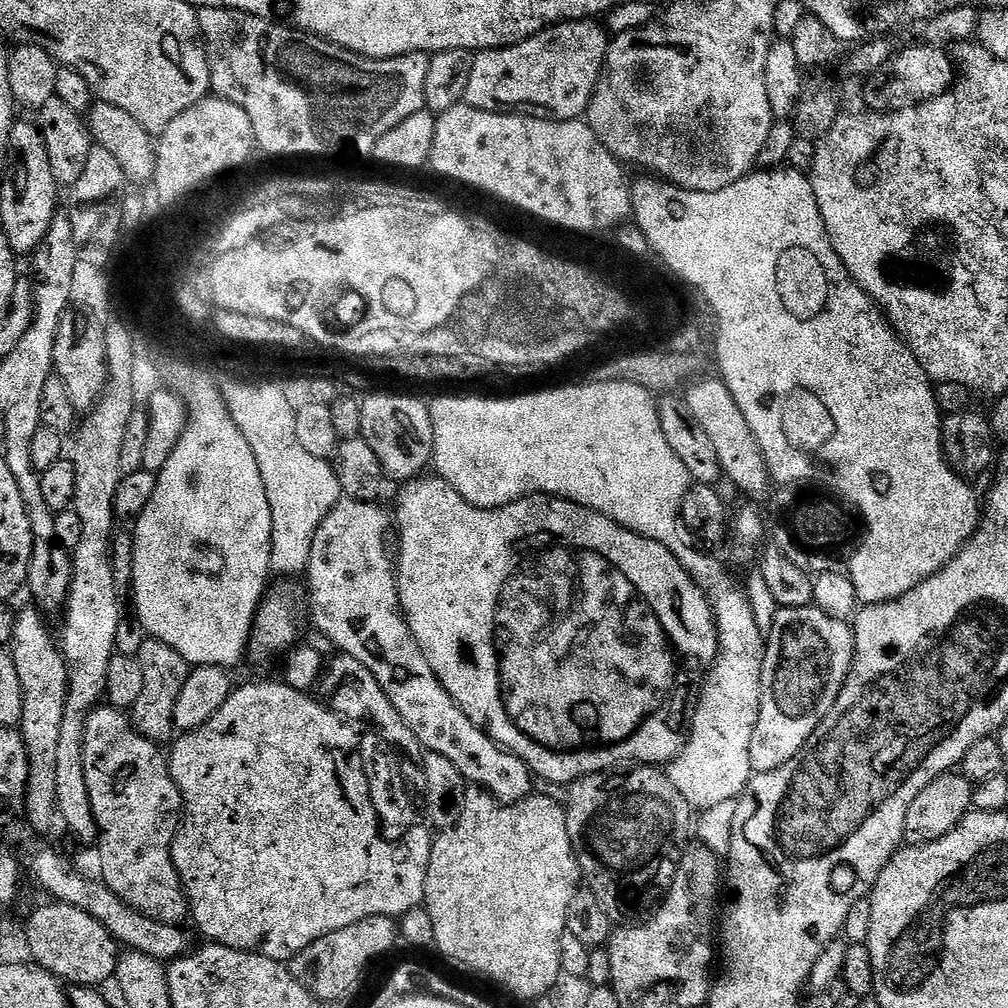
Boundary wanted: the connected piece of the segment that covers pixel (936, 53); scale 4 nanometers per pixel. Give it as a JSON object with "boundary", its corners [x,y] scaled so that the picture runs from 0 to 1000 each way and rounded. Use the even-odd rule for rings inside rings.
{"boundary":[[[912,42],[906,48],[890,51],[877,64],[856,80],[858,108],[866,111],[890,111],[931,97],[944,86],[950,75],[945,57],[936,47]]]}

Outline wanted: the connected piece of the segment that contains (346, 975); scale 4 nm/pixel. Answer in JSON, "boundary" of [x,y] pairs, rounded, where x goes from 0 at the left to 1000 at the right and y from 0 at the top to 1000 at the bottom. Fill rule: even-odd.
{"boundary":[[[368,909],[359,915],[351,915],[351,919],[343,919],[334,925],[323,927],[319,931],[315,931],[315,935],[312,935],[308,938],[304,938],[304,942],[300,942],[295,948],[285,953],[284,959],[290,965],[290,969],[294,971],[301,980],[308,982],[310,987],[318,994],[324,992],[333,992],[336,988],[341,988],[353,975],[357,972],[357,967],[361,964],[361,959],[368,954],[372,948],[377,948],[380,944],[385,944],[389,939],[395,937],[395,917],[388,909]]]}

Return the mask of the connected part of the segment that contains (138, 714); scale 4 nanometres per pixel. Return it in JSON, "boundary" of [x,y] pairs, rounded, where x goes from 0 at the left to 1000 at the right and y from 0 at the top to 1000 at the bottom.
{"boundary":[[[145,633],[134,651],[136,657],[140,659],[142,674],[141,688],[137,691],[137,696],[129,703],[129,713],[134,725],[139,726],[147,734],[156,736],[170,735],[172,733],[173,700],[177,696],[177,688],[181,688],[181,681],[185,681],[188,661],[165,637]]]}

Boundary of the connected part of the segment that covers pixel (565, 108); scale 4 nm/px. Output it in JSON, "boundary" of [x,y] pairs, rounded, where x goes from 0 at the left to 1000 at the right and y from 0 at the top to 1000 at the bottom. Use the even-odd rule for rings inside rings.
{"boundary":[[[590,19],[581,20],[561,20],[559,24],[550,24],[547,28],[542,28],[538,32],[533,32],[530,36],[523,36],[518,42],[507,44],[504,48],[484,48],[480,52],[471,53],[470,70],[466,72],[466,85],[462,85],[460,99],[466,105],[474,109],[483,111],[502,111],[505,113],[515,113],[518,115],[532,115],[536,119],[574,119],[583,110],[583,102],[587,99],[587,94],[591,88],[591,83],[595,80],[595,74],[599,68],[599,59],[603,53],[605,43],[604,33],[598,23]]]}

